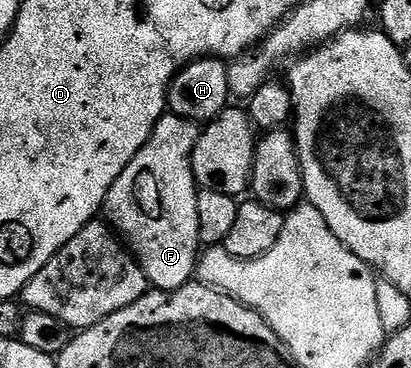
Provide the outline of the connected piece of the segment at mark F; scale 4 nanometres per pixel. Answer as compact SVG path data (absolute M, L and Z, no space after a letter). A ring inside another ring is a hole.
M165 113L156 123L146 145L131 159L130 165L119 175L105 199L104 213L108 215L109 224L123 239L155 290L176 291L191 282L195 274L201 242L198 233L198 188L193 177L192 157L199 132L197 124Z

